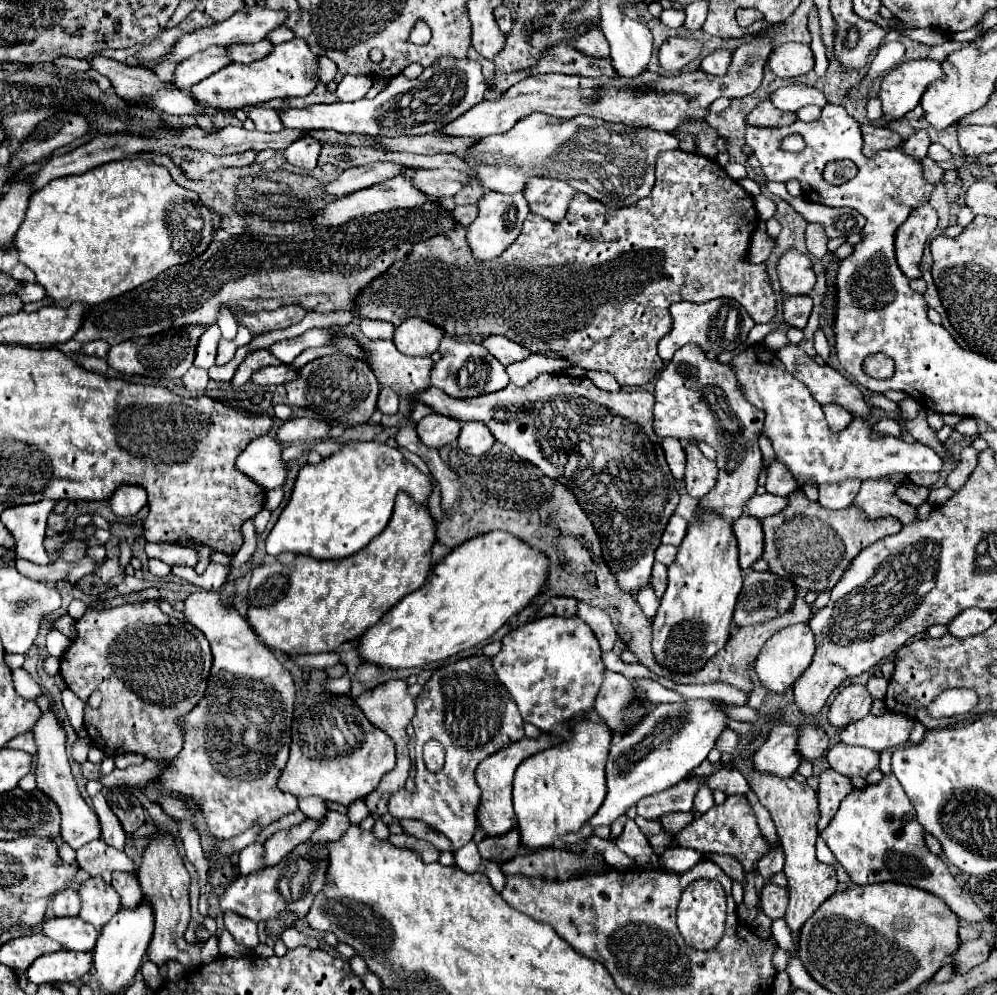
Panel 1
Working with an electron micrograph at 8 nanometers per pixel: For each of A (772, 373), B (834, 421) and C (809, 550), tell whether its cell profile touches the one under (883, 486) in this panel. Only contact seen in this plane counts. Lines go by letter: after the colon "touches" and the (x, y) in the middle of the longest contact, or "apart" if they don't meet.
A: touches (873, 479)
B: apart
C: touches (876, 518)

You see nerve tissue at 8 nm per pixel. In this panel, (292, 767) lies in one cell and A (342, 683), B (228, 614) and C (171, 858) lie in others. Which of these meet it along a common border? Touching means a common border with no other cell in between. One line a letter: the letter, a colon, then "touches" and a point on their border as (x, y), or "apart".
A: touches (336, 693)
B: touches (287, 759)
C: apart

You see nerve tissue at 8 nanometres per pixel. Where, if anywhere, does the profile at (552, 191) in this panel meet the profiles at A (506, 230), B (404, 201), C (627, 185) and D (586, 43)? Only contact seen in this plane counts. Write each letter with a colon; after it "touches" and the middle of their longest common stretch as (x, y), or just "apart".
A: touches (526, 201)
B: apart
C: touches (553, 178)
D: apart

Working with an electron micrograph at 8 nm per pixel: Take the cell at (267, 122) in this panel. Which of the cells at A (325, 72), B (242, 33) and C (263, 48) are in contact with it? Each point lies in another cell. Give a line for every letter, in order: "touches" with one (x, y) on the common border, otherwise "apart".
A: apart
B: apart
C: apart

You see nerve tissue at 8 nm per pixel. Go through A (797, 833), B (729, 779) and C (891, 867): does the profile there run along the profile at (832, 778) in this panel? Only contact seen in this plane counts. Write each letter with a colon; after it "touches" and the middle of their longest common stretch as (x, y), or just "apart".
A: touches (818, 810)
B: apart
C: touches (836, 812)

